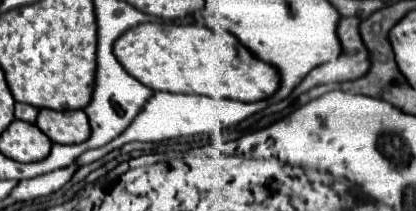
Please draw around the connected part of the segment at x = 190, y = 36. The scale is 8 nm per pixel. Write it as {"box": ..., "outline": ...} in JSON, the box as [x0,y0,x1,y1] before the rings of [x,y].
{"box":[113,24,279,102],"outline":[[[139,24],[115,40],[113,54],[133,78],[139,78],[141,84],[155,92],[205,94],[211,98],[257,102],[269,98],[279,88],[275,68],[257,60],[229,32],[215,32],[199,24]]]}

